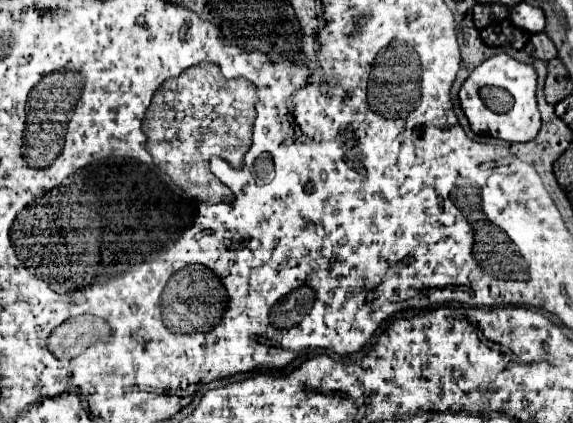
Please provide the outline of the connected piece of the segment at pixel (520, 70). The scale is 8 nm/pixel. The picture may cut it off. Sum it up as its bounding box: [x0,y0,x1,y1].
[458,53,540,143]

